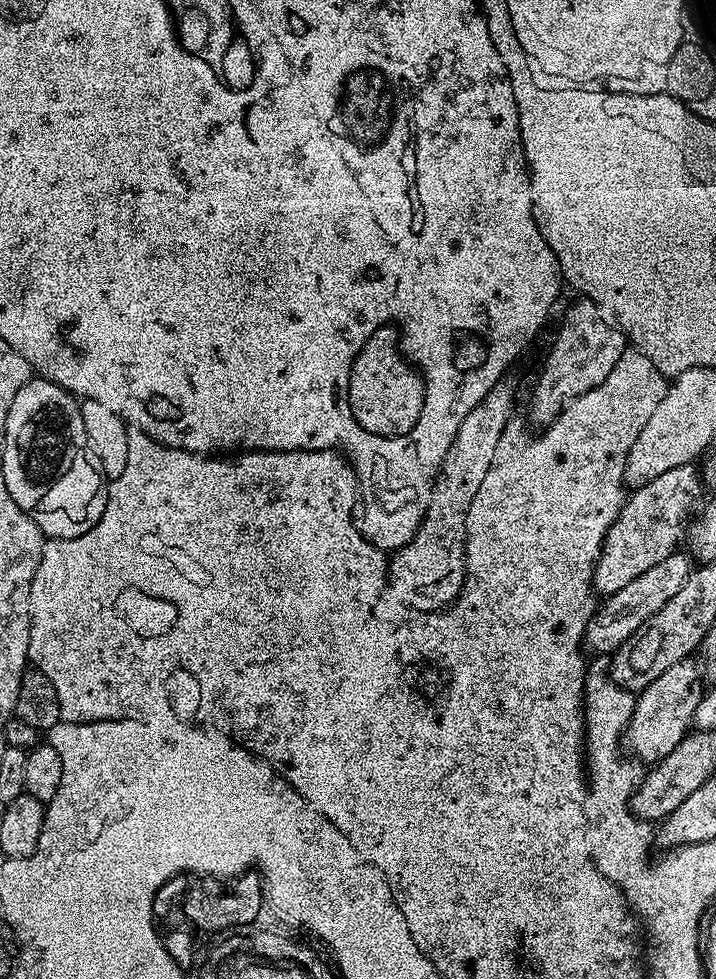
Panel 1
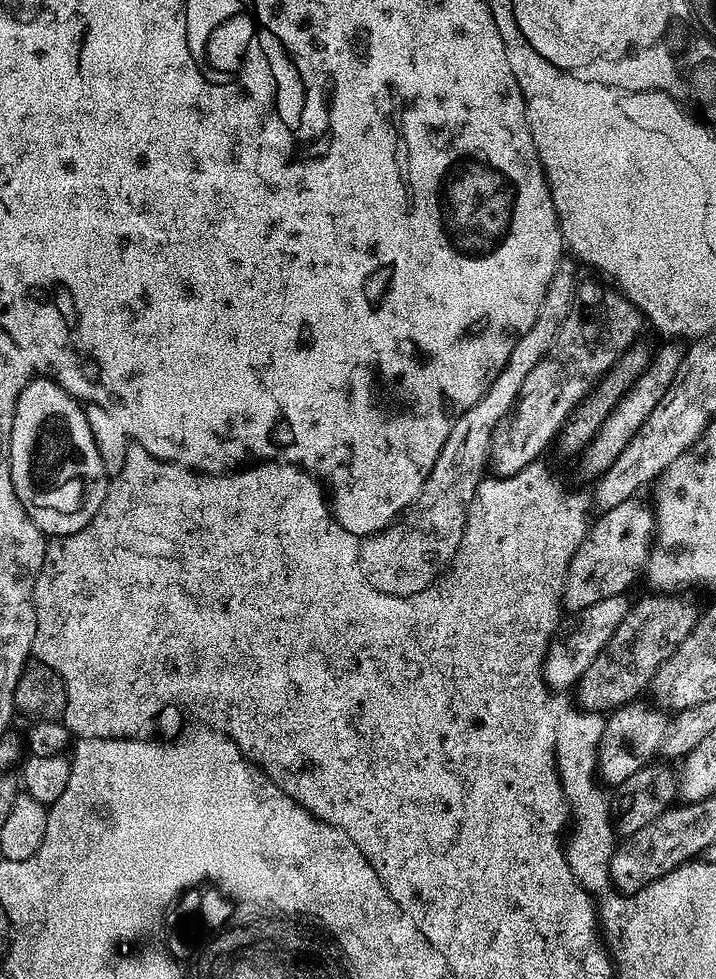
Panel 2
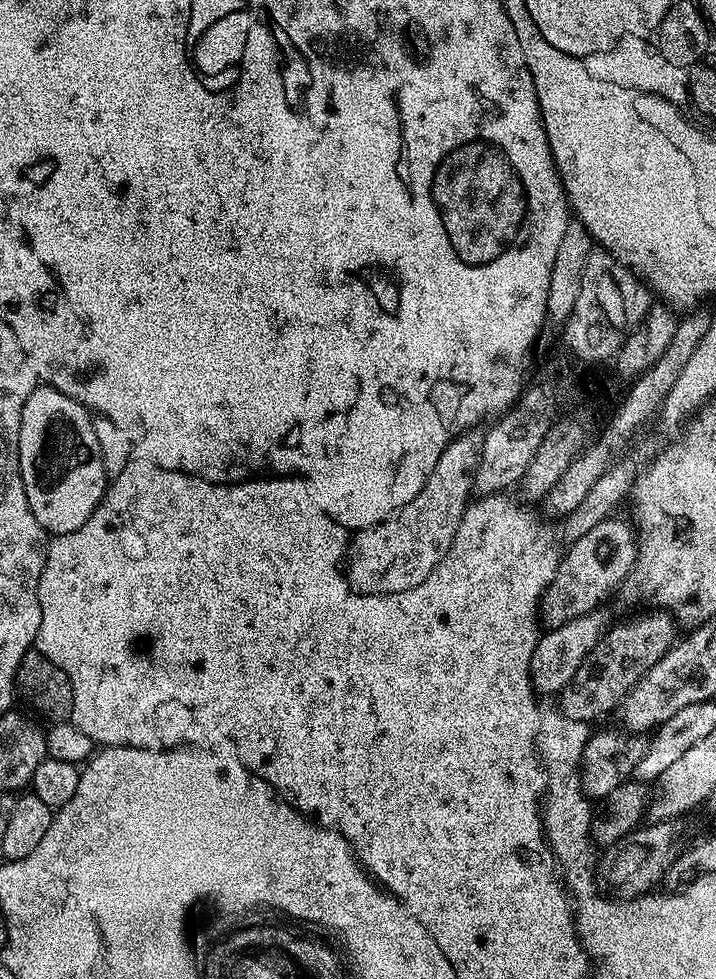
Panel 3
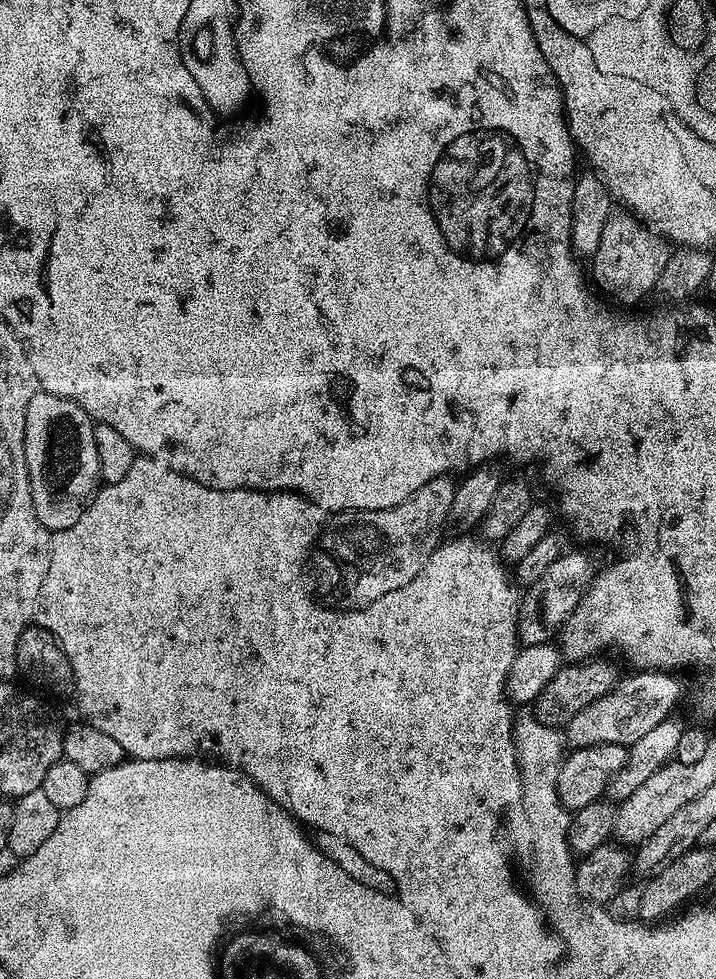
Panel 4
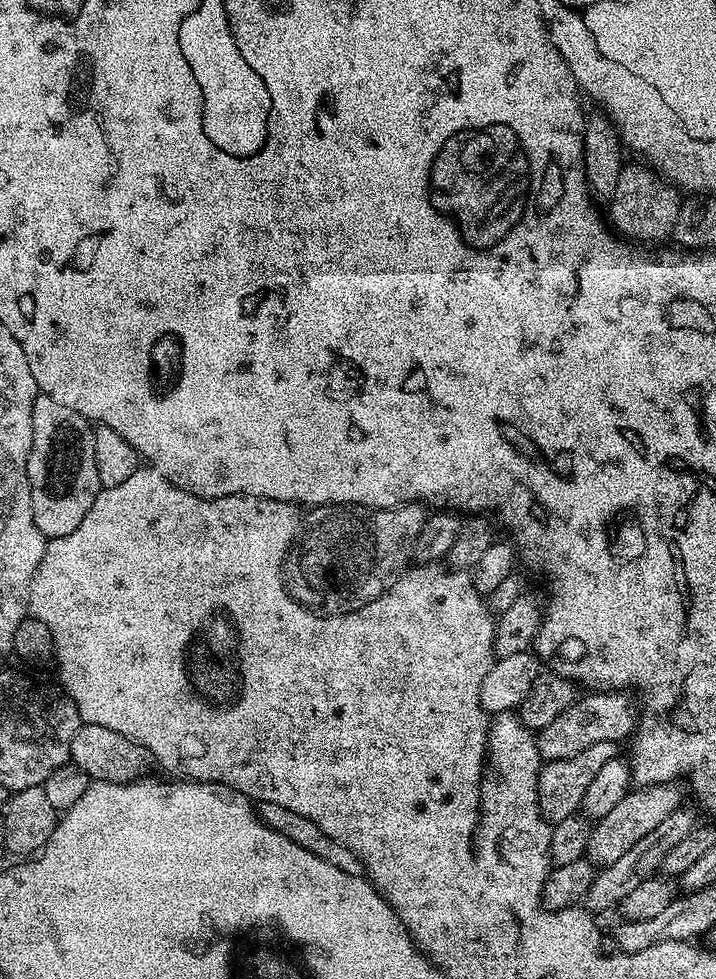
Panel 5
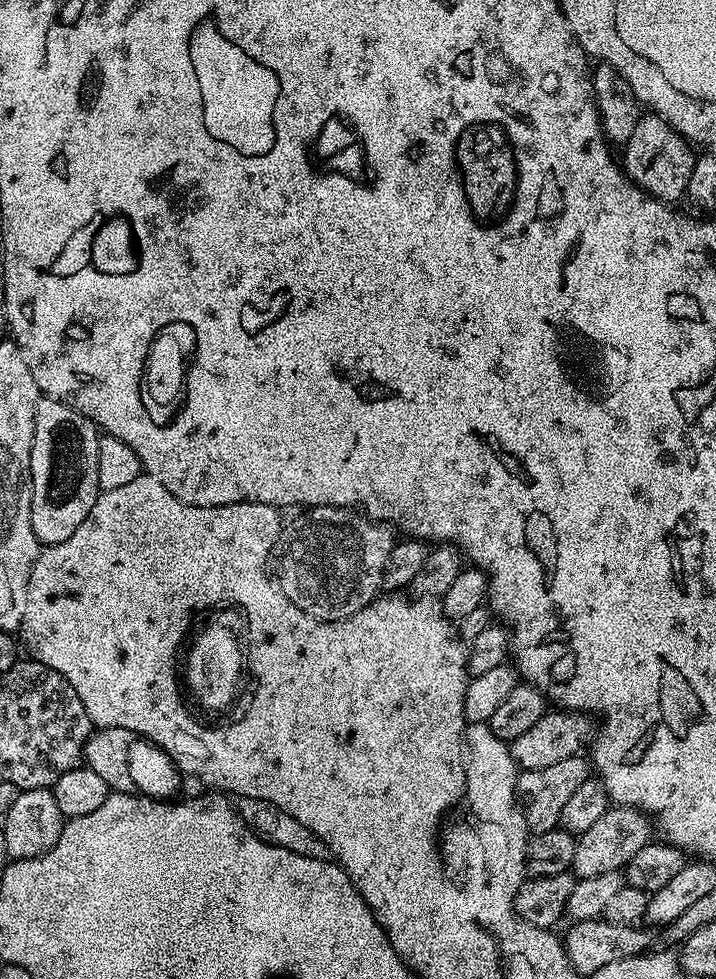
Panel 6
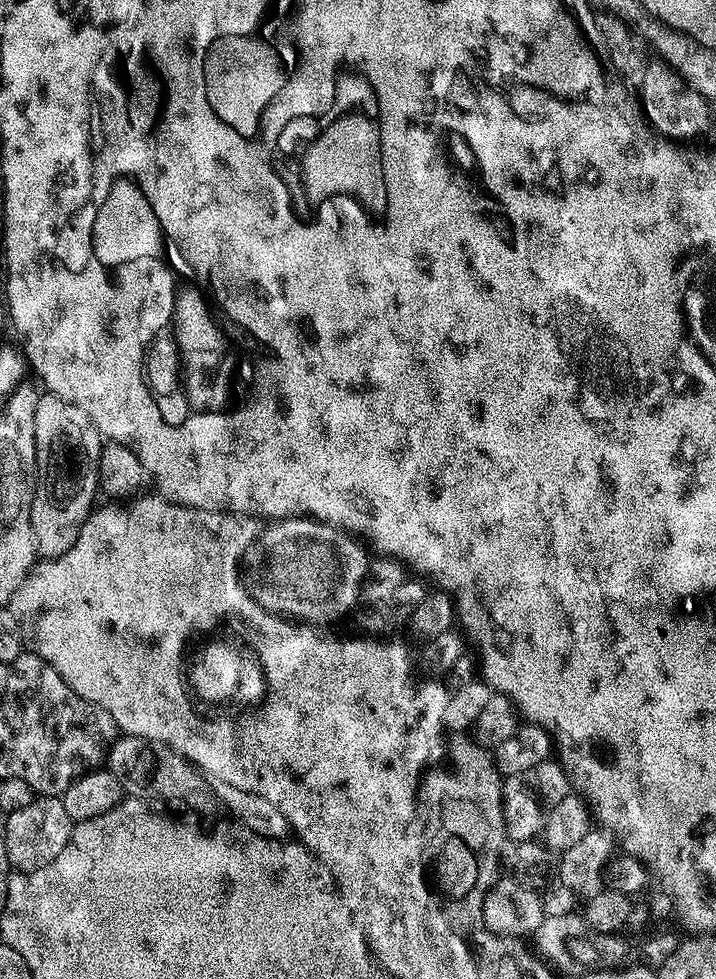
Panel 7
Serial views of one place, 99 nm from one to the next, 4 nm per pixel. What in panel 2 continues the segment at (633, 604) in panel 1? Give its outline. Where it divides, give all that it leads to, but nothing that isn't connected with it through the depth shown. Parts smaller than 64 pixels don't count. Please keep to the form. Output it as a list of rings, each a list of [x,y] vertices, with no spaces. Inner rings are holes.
[[[614,595],[612,598],[602,599],[593,606],[586,607],[576,617],[576,622],[560,640],[553,641],[548,647],[548,653],[544,660],[544,680],[549,689],[556,692],[563,692],[569,683],[581,678],[588,670],[588,666],[594,662],[608,642],[622,624],[622,620],[631,609],[630,600],[627,595]]]

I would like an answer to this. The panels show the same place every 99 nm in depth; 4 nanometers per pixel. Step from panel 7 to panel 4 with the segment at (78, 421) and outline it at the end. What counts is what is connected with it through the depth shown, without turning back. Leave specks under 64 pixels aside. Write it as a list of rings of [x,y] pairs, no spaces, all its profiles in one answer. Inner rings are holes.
[[[36,391],[34,398],[30,398],[30,406],[26,406],[26,466],[34,510],[42,526],[46,526],[53,534],[74,526],[74,522],[82,518],[82,514],[92,503],[92,498],[96,495],[98,485],[101,483],[98,446],[94,446],[92,417],[66,398],[58,398],[49,392]]]

